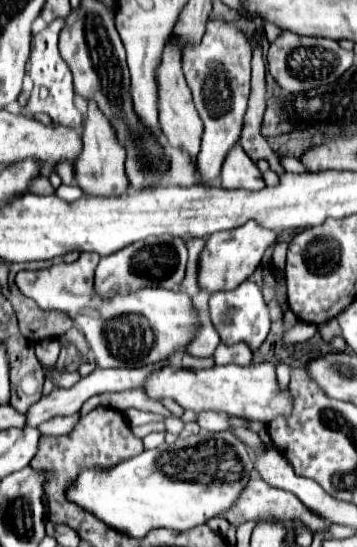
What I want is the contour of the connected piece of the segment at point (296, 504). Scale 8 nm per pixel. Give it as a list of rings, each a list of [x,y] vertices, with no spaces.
[[[261,478],[251,480],[249,486],[245,486],[245,490],[241,490],[241,498],[237,498],[237,502],[235,502],[229,510],[225,510],[225,514],[219,514],[219,516],[225,518],[225,520],[229,520],[229,522],[235,524],[235,526],[241,526],[241,524],[245,524],[245,522],[249,522],[249,520],[255,520],[257,516],[261,516],[261,518],[275,518],[275,520],[279,520],[279,522],[301,520],[301,522],[305,522],[311,530],[323,530],[323,528],[327,526],[327,522],[325,522],[323,518],[315,516],[311,510],[307,510],[307,508],[303,506],[303,502],[301,502],[295,494],[291,494],[291,492],[287,492],[287,490],[273,488],[273,486],[269,486],[269,484],[267,484],[265,480],[261,480]]]

